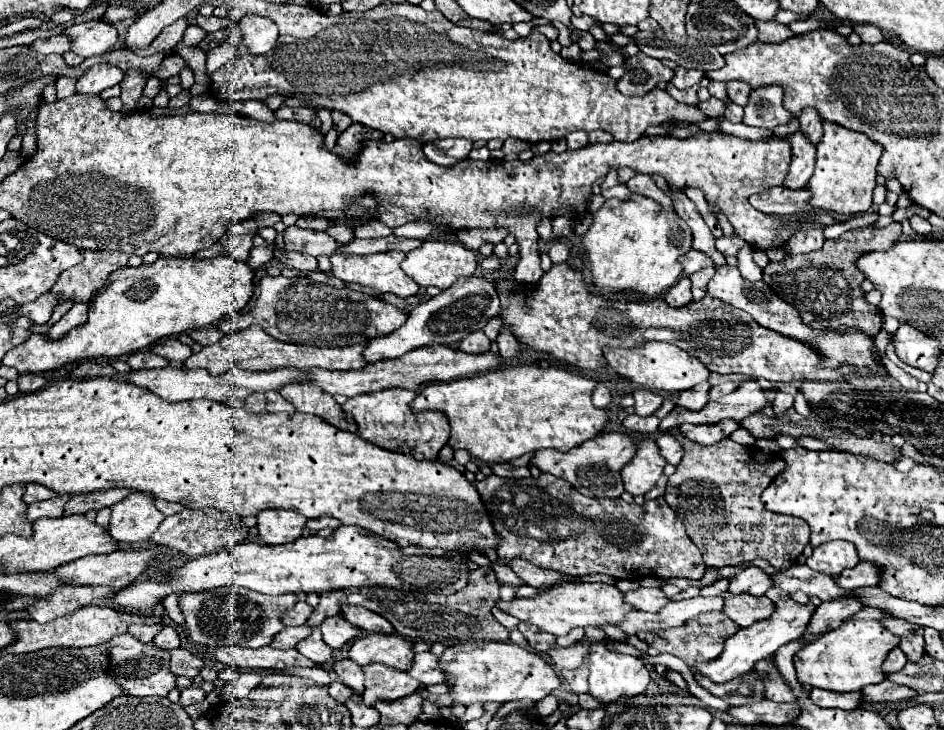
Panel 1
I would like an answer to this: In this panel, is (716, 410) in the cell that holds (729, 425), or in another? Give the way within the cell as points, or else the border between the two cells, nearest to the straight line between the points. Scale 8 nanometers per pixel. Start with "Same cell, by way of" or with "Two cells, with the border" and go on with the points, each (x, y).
Two cells, with the border (676, 430), (685, 423), (690, 423), (693, 425), (712, 425), (713, 423), (720, 423), (722, 420), (725, 419), (734, 419), (735, 421), (740, 422)

